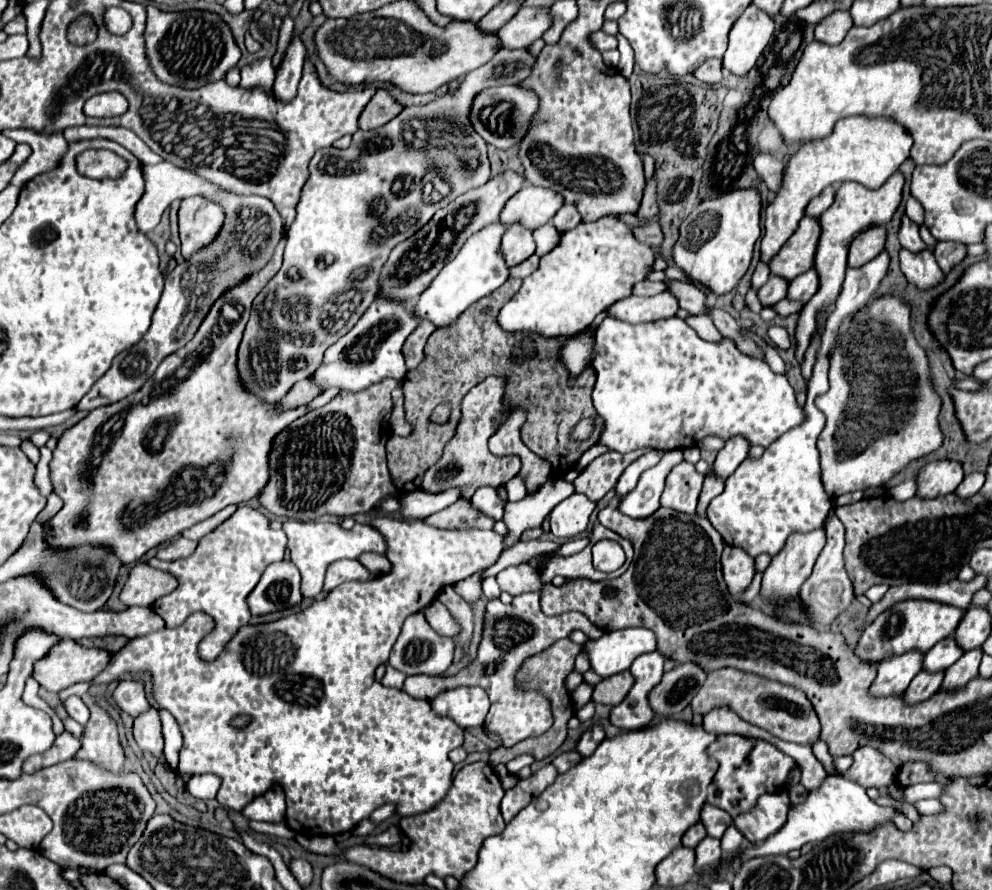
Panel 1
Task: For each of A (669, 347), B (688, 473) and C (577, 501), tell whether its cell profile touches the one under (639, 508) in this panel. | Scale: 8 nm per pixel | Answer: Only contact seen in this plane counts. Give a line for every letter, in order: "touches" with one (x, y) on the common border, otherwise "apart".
A: touches (673, 449)
B: touches (664, 481)
C: apart

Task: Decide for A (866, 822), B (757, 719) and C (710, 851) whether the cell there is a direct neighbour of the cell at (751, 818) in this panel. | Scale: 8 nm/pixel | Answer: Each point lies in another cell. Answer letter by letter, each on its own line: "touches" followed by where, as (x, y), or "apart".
A: touches (776, 831)
B: apart
C: apart

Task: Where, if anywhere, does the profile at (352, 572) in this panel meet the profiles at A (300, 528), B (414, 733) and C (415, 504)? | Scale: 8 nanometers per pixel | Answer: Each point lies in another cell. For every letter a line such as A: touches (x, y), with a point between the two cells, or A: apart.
A: touches (330, 565)
B: touches (351, 580)
C: apart

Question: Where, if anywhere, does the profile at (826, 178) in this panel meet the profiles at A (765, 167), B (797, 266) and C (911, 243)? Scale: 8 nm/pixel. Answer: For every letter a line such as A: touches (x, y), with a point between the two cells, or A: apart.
A: touches (782, 179)
B: touches (786, 241)
C: apart

